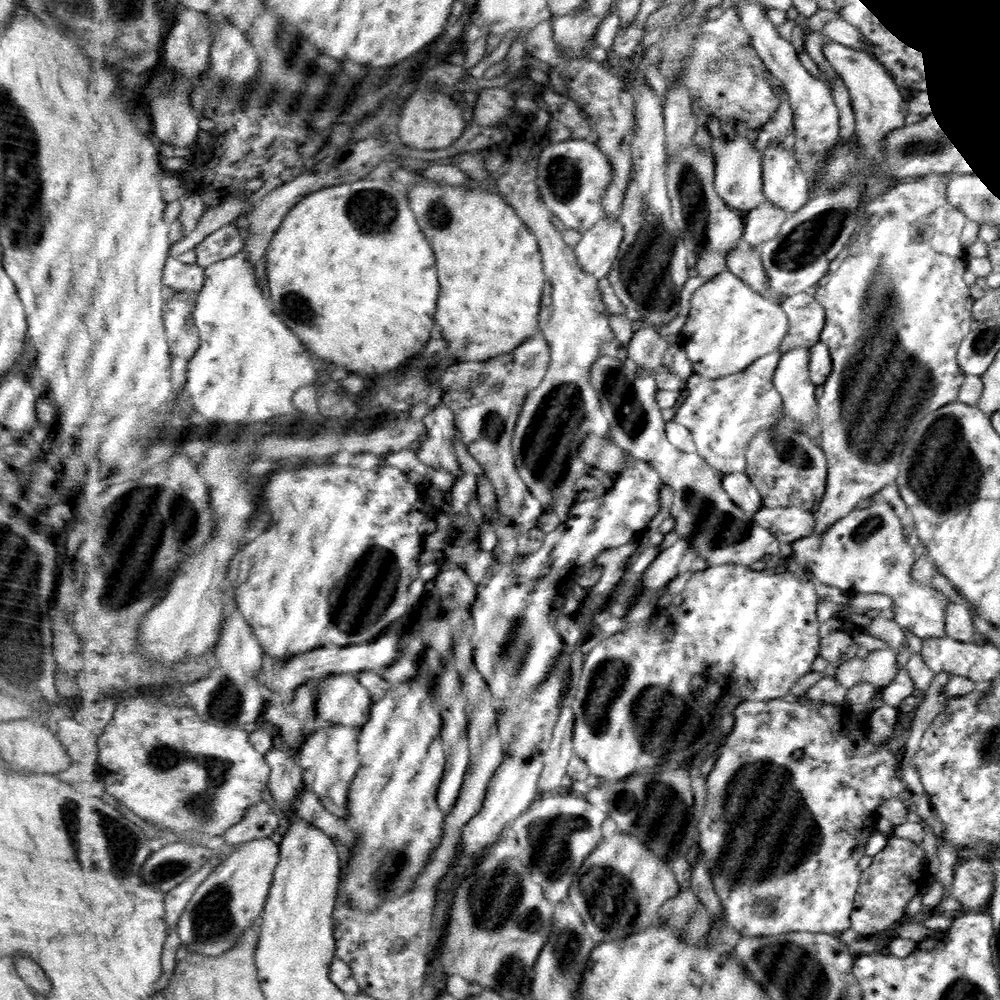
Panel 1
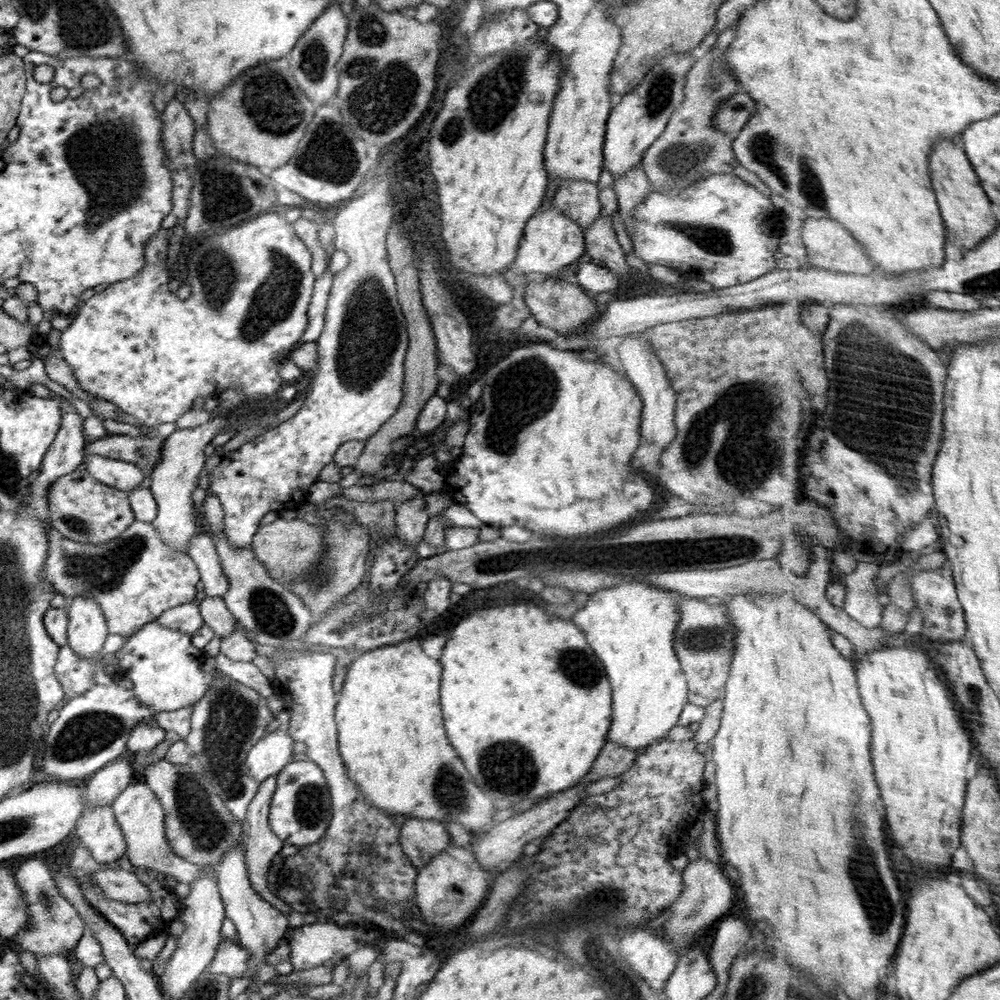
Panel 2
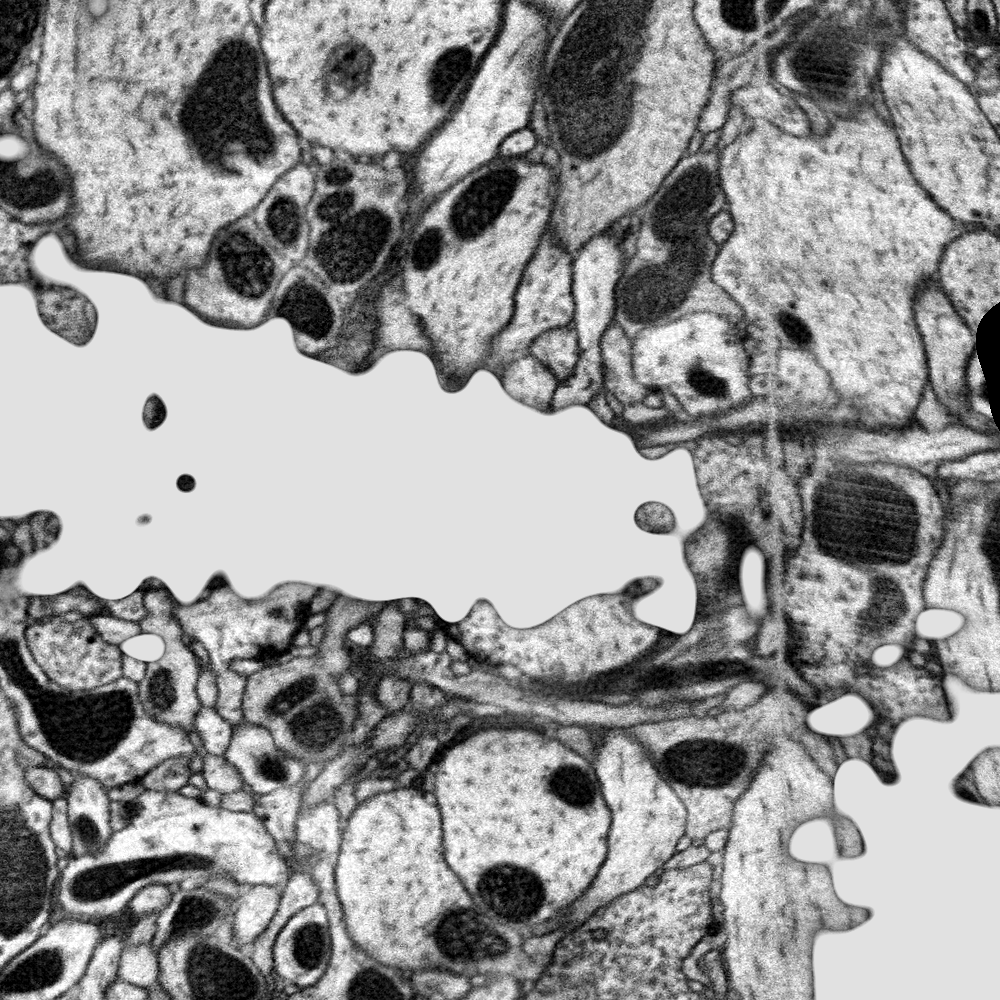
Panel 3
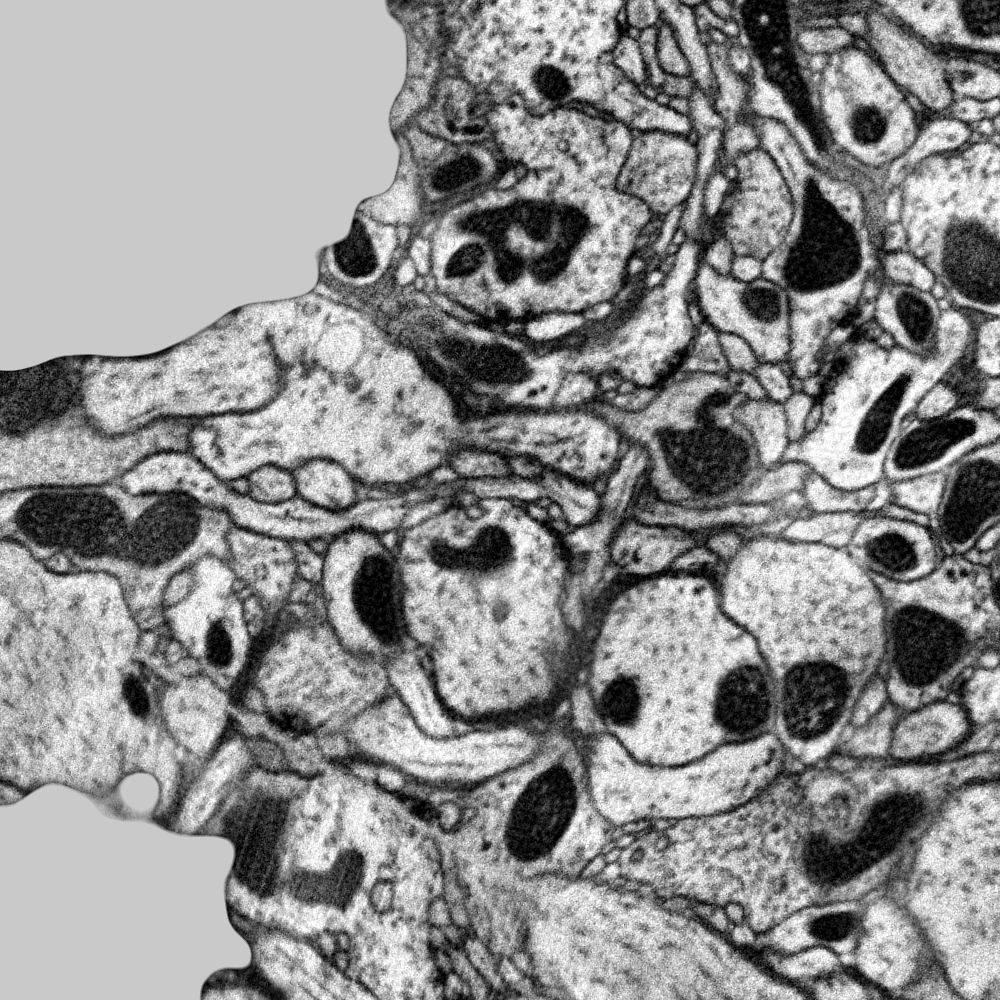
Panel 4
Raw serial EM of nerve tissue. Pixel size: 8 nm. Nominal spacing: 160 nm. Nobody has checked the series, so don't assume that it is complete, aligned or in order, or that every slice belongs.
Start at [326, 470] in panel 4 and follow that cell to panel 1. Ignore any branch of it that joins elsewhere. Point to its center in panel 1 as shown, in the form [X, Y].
[327, 759]

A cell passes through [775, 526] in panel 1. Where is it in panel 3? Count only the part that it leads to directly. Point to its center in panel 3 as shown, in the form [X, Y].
[116, 631]

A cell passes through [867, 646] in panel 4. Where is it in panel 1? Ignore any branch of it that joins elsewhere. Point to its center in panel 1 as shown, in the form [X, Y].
[490, 273]

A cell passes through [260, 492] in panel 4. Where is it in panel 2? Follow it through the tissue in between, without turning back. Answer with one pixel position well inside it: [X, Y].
[580, 200]

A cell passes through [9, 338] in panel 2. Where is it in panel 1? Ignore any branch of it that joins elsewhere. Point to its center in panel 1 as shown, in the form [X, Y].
[879, 667]

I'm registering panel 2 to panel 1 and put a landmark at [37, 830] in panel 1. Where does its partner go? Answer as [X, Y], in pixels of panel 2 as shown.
[843, 156]

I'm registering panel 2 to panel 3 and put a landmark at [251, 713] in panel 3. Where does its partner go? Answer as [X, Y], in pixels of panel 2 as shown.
[258, 569]

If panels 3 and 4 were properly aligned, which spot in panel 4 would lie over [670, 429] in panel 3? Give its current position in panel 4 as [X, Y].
[269, 613]

